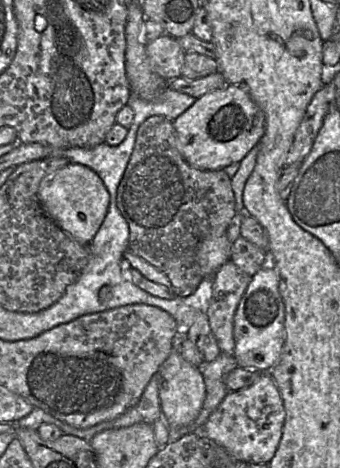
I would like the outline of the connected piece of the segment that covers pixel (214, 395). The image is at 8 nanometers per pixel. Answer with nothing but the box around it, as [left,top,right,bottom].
[168,352,237,443]

